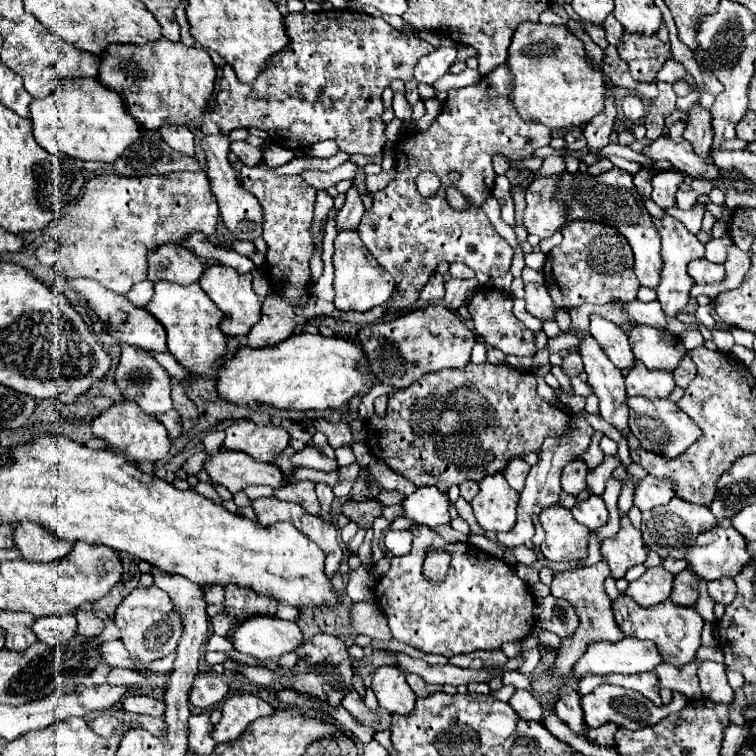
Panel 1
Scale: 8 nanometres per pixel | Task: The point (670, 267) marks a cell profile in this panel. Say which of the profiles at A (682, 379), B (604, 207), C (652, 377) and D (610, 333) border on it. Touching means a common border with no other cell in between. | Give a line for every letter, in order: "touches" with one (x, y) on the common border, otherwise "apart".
A: apart
B: touches (660, 250)
C: apart
D: apart

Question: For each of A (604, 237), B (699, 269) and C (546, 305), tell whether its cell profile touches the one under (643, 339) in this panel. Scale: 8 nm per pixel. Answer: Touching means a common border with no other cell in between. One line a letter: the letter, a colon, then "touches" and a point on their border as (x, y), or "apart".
A: apart
B: apart
C: apart

